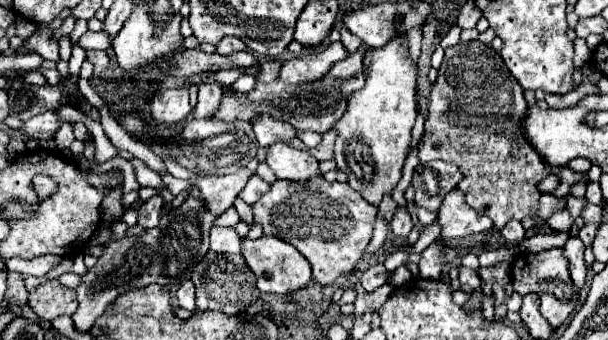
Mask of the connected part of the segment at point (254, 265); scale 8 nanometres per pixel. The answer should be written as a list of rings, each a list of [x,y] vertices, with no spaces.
[[[262,235],[256,241],[244,239],[242,255],[244,255],[248,267],[252,269],[252,273],[258,277],[258,289],[264,293],[286,295],[286,293],[306,287],[312,281],[312,269],[310,269],[310,263],[304,259],[304,255],[298,253],[298,249],[294,249],[290,243],[286,243],[278,237]]]

